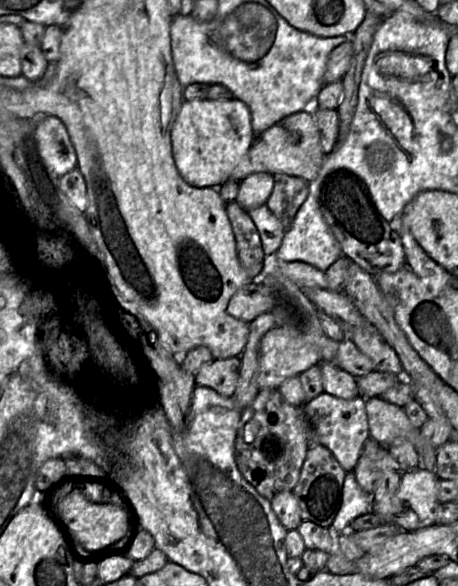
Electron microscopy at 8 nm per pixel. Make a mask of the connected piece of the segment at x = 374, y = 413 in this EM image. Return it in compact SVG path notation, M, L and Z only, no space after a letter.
M381 397L365 399L370 437L383 445L389 445L395 439L407 439L417 450L420 468L435 471L437 449L411 424L404 408Z

